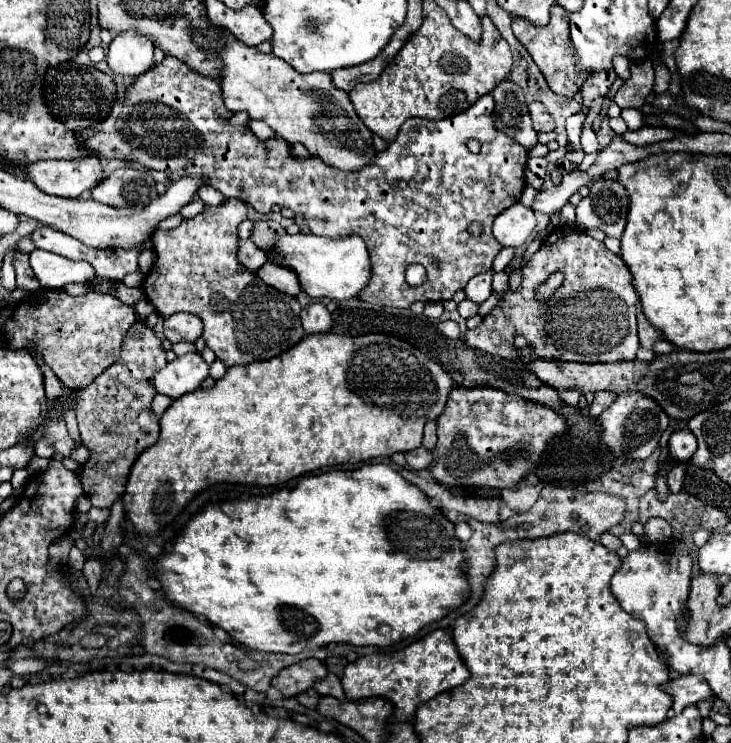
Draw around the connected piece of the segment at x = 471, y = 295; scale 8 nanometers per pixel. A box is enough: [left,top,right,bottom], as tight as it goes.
[464,270,494,304]

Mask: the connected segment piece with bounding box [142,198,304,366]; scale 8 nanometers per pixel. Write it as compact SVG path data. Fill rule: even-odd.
M230 198L218 206L204 206L204 212L194 218L184 218L182 224L174 230L156 230L152 234L156 262L142 284L148 300L156 306L156 312L162 318L170 318L174 312L196 314L204 322L206 346L216 354L218 360L224 362L224 366L250 364L256 360L274 358L280 352L298 344L304 336L300 324L300 302L260 282L256 272L250 272L238 260L238 226L246 218L246 204L236 198Z

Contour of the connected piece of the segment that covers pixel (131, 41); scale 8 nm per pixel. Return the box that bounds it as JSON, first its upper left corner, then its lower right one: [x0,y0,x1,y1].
[106,32,154,78]

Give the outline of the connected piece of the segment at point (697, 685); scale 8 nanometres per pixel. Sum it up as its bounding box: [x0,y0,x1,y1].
[666,676,714,714]

